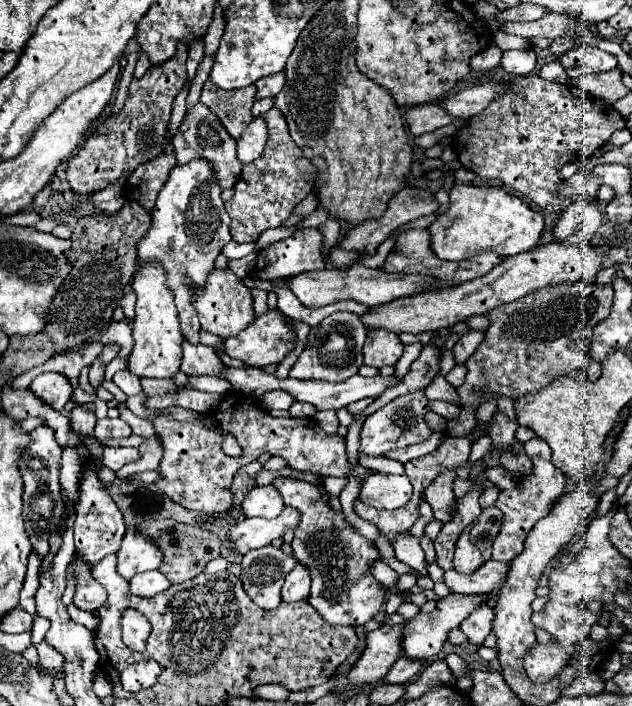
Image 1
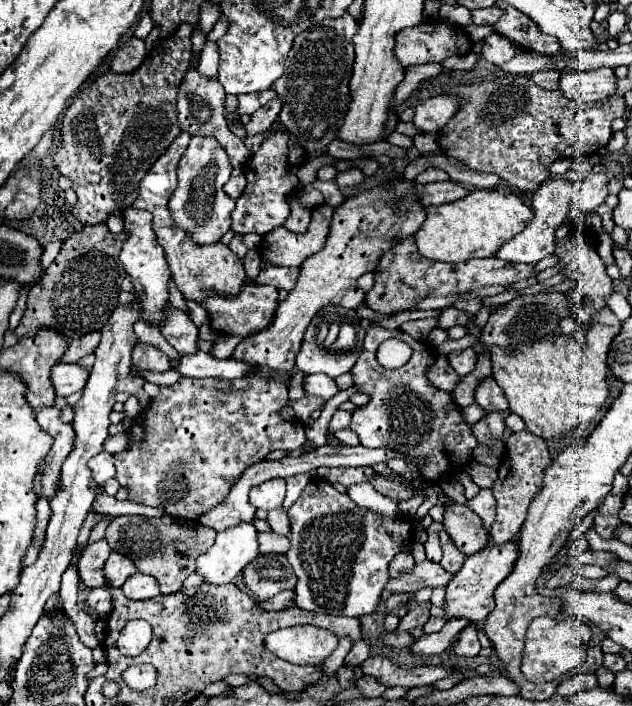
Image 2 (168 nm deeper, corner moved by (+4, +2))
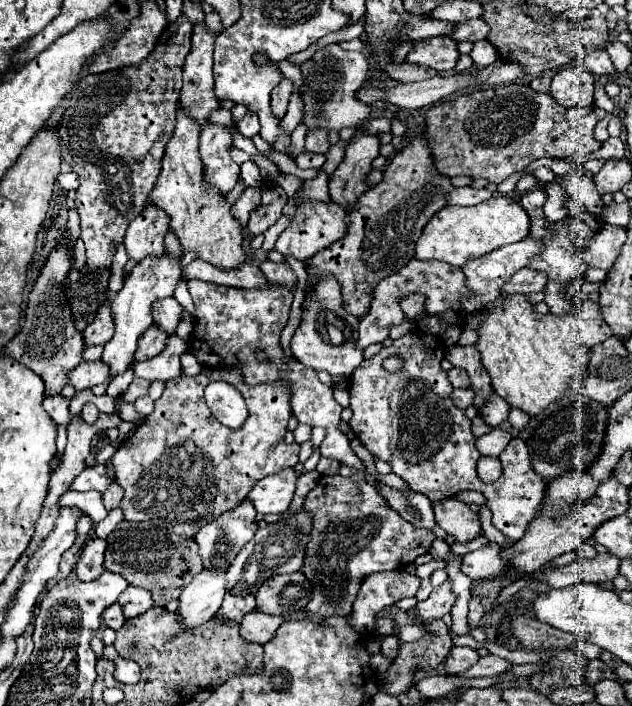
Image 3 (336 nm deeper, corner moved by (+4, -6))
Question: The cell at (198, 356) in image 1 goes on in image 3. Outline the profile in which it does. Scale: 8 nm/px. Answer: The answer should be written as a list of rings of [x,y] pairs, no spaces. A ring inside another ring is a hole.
[[[162,298],[152,304],[154,324],[160,330],[166,330],[168,336],[176,336],[176,328],[178,328],[178,322],[182,320],[182,312],[184,308],[174,298]]]

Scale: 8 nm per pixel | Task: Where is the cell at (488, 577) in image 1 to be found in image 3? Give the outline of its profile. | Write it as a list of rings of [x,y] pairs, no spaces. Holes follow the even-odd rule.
[[[402,568],[390,572],[376,572],[364,578],[360,594],[352,606],[350,626],[358,634],[370,634],[374,630],[374,618],[380,610],[390,608],[402,598],[416,596],[420,578]]]

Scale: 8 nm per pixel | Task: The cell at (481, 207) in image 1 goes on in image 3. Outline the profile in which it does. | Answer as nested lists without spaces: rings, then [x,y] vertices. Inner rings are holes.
[[[510,196],[490,198],[472,208],[444,206],[422,230],[416,242],[418,260],[440,260],[452,266],[464,266],[468,260],[480,258],[504,244],[520,242],[530,232],[530,218],[522,206]]]

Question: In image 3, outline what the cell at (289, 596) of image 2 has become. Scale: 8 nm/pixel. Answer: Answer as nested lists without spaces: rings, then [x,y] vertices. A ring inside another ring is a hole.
[[[252,610],[240,622],[240,636],[246,642],[266,644],[270,638],[274,638],[274,634],[282,622],[284,620],[278,616],[268,616],[268,614],[262,614],[260,610]]]

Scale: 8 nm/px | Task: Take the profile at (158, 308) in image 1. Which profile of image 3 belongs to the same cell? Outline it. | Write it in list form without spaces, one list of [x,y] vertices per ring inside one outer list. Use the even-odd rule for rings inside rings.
[[[146,206],[128,226],[124,236],[124,246],[128,258],[142,262],[146,256],[164,254],[164,236],[168,232],[170,218],[158,206]]]

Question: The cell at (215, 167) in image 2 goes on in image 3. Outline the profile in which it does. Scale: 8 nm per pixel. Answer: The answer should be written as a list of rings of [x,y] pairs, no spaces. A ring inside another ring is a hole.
[[[208,124],[200,130],[200,160],[204,164],[206,188],[218,188],[222,194],[230,192],[240,178],[240,166],[228,154],[230,146],[232,136],[228,128]]]

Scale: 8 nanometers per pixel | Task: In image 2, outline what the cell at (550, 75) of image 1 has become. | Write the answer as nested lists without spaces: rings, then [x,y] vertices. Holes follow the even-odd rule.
[[[540,70],[540,72],[534,72],[530,78],[532,78],[540,88],[556,90],[556,88],[558,88],[560,72],[558,72],[558,70]]]

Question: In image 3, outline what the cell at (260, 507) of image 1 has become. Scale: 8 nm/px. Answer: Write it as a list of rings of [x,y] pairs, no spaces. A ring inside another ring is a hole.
[[[284,468],[276,474],[270,474],[258,480],[256,486],[248,494],[256,512],[260,514],[286,512],[296,490],[296,478],[298,476],[292,468]]]

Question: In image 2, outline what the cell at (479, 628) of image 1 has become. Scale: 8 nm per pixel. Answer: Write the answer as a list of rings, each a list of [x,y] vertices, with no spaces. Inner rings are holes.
[[[470,624],[470,626],[466,626],[466,630],[462,630],[462,634],[458,636],[458,640],[454,642],[454,652],[458,654],[458,656],[478,656],[478,652],[480,652],[480,642],[478,642],[478,636],[476,636],[478,632],[476,632],[476,626],[474,624]]]

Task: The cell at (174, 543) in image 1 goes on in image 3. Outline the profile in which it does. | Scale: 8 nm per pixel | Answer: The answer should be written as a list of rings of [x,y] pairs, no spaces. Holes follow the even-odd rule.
[[[122,520],[108,536],[104,566],[106,570],[124,576],[130,586],[150,590],[156,606],[166,606],[170,600],[176,600],[190,584],[192,576],[202,570],[202,558],[198,558],[198,544],[194,538],[178,536],[152,524]]]

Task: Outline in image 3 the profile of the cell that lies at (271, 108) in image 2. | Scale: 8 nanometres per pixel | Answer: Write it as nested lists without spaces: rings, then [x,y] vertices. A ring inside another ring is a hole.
[[[284,78],[274,90],[272,90],[272,110],[274,110],[274,116],[276,118],[284,118],[286,114],[286,108],[288,108],[288,98],[292,94],[292,82],[288,78]]]

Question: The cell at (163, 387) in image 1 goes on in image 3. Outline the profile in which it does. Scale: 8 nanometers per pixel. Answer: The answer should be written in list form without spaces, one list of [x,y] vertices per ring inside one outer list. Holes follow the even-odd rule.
[[[150,326],[138,340],[138,350],[134,354],[134,360],[148,360],[158,356],[166,348],[166,332],[162,332],[156,326]]]

